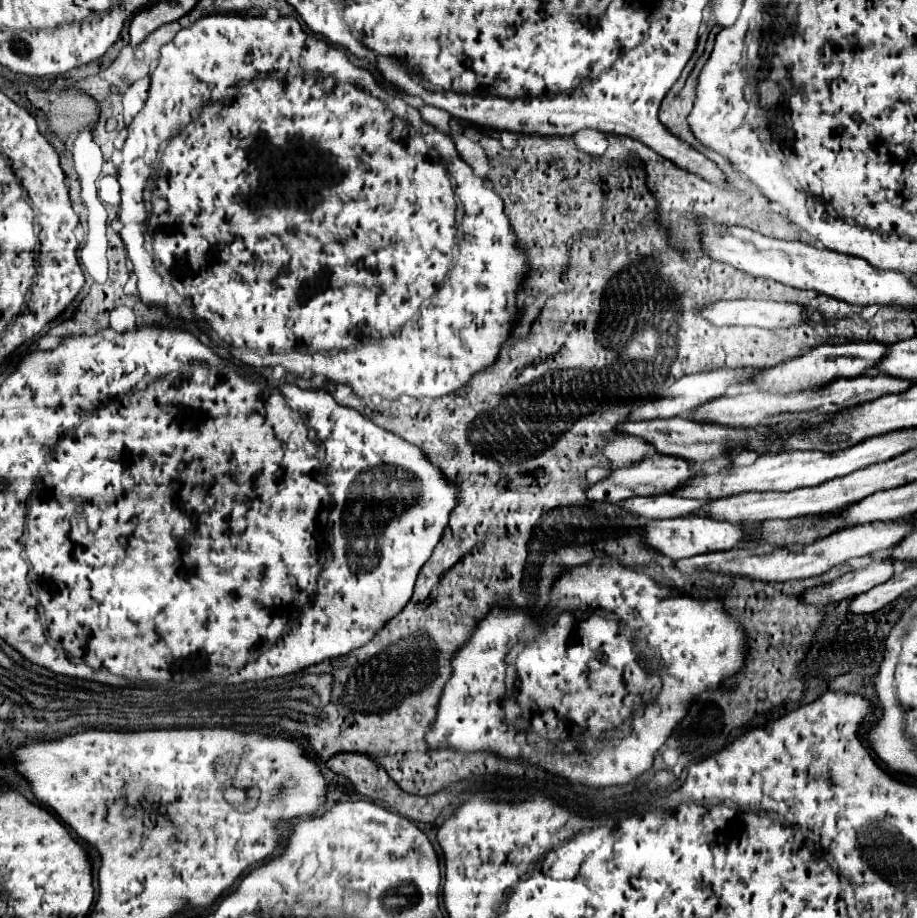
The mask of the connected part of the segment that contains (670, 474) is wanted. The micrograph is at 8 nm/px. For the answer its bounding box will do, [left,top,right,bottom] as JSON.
[586,455,690,503]

